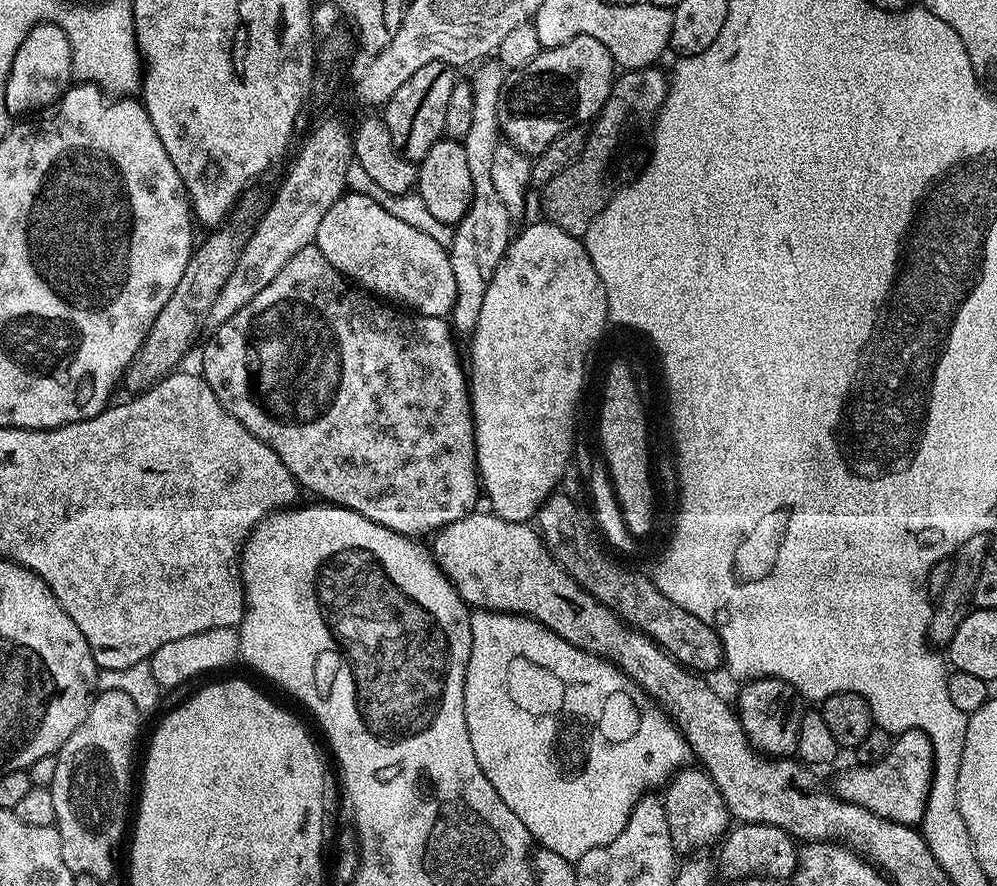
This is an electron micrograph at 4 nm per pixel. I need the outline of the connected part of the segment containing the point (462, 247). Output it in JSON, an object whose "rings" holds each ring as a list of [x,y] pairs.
{"rings":[[[496,62],[481,63],[476,70],[476,76],[471,77],[474,115],[470,122],[470,130],[466,130],[462,141],[466,150],[466,166],[470,166],[472,201],[464,217],[455,225],[448,254],[450,266],[454,270],[456,287],[456,301],[450,313],[450,323],[457,333],[464,334],[471,334],[476,329],[478,314],[482,311],[482,301],[486,299],[486,286],[490,286],[490,278],[494,278],[494,270],[510,243],[510,231],[508,232],[510,217],[506,208],[502,206],[502,198],[498,198],[498,190],[494,190],[493,179],[490,178],[494,150],[502,143],[498,102],[504,90],[506,76]]]}

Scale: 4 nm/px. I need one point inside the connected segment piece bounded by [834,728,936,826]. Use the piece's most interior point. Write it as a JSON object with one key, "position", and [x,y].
{"position":[896,787]}

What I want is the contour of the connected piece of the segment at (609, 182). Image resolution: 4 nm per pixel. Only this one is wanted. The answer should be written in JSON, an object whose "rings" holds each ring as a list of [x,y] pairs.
{"rings":[[[656,66],[633,68],[621,71],[615,77],[612,93],[608,95],[608,101],[605,102],[604,109],[600,111],[600,115],[596,117],[591,125],[591,128],[593,127],[592,132],[590,128],[587,133],[582,154],[578,154],[578,158],[574,162],[570,162],[570,166],[566,166],[566,170],[562,170],[562,174],[550,178],[550,182],[543,185],[544,212],[548,215],[545,216],[547,223],[566,230],[566,234],[583,238],[590,222],[594,222],[594,218],[616,195],[618,191],[616,179],[620,176],[620,168],[622,171],[628,172],[631,168],[642,170],[648,165],[650,155],[649,137],[651,137],[652,130],[656,126],[656,115],[659,114],[660,108],[664,105],[670,83],[669,77],[665,73],[663,76],[658,69],[659,67]]]}

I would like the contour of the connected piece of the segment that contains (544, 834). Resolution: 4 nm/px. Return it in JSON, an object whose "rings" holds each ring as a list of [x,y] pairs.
{"rings":[[[476,610],[471,613],[471,617],[472,645],[464,679],[464,713],[466,726],[470,730],[470,742],[474,745],[474,758],[478,758],[482,774],[490,778],[490,786],[498,790],[498,798],[502,798],[502,802],[506,802],[506,806],[510,806],[510,810],[514,810],[514,814],[522,818],[522,826],[526,826],[526,830],[530,830],[530,834],[546,850],[554,850],[554,854],[575,862],[590,850],[605,848],[607,844],[614,842],[614,838],[618,838],[618,834],[622,834],[637,800],[649,790],[667,785],[693,759],[692,747],[684,741],[684,735],[676,727],[672,717],[612,661],[603,660],[601,656],[591,656],[581,648],[575,648],[529,616]]]}

